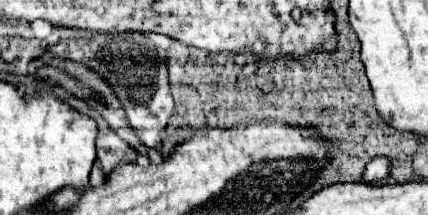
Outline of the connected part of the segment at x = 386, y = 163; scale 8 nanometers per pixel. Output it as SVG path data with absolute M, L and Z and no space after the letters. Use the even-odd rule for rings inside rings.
M376 156L364 170L364 180L366 182L382 182L390 176L390 168L392 168L392 162L386 158L386 156Z

